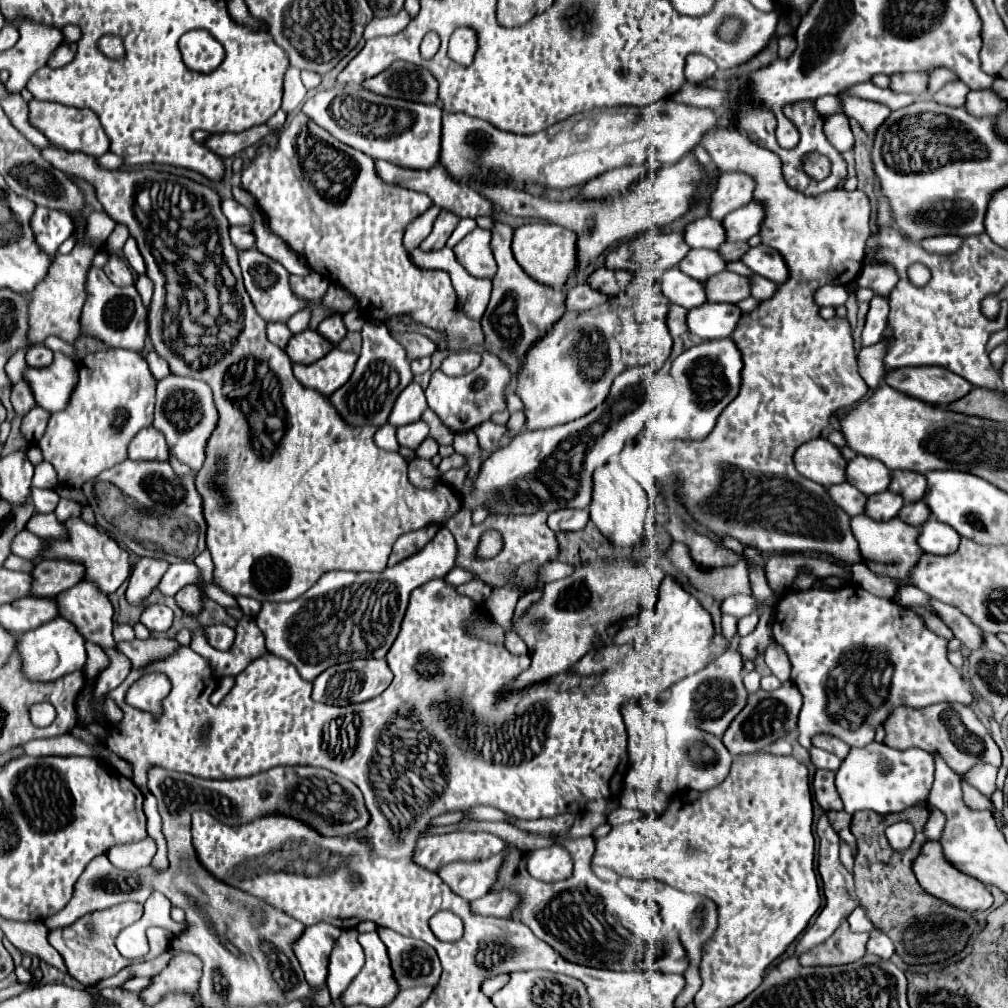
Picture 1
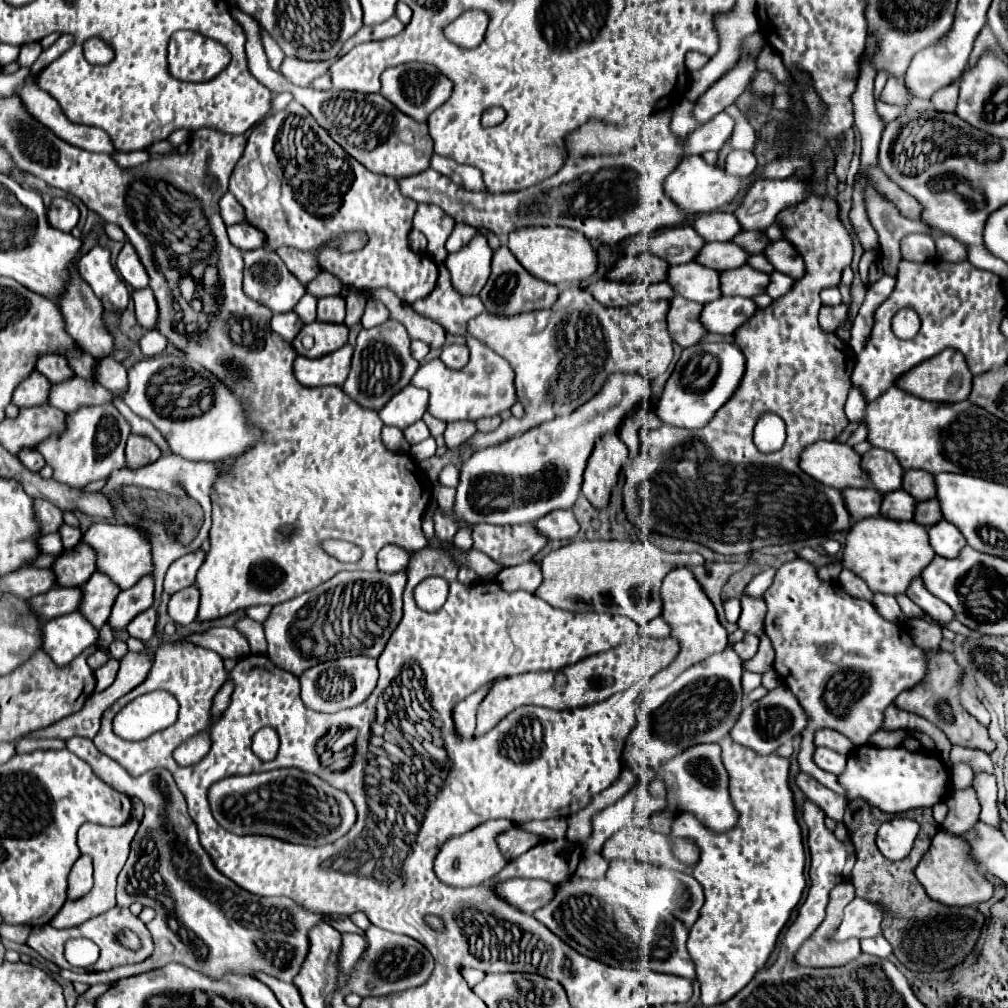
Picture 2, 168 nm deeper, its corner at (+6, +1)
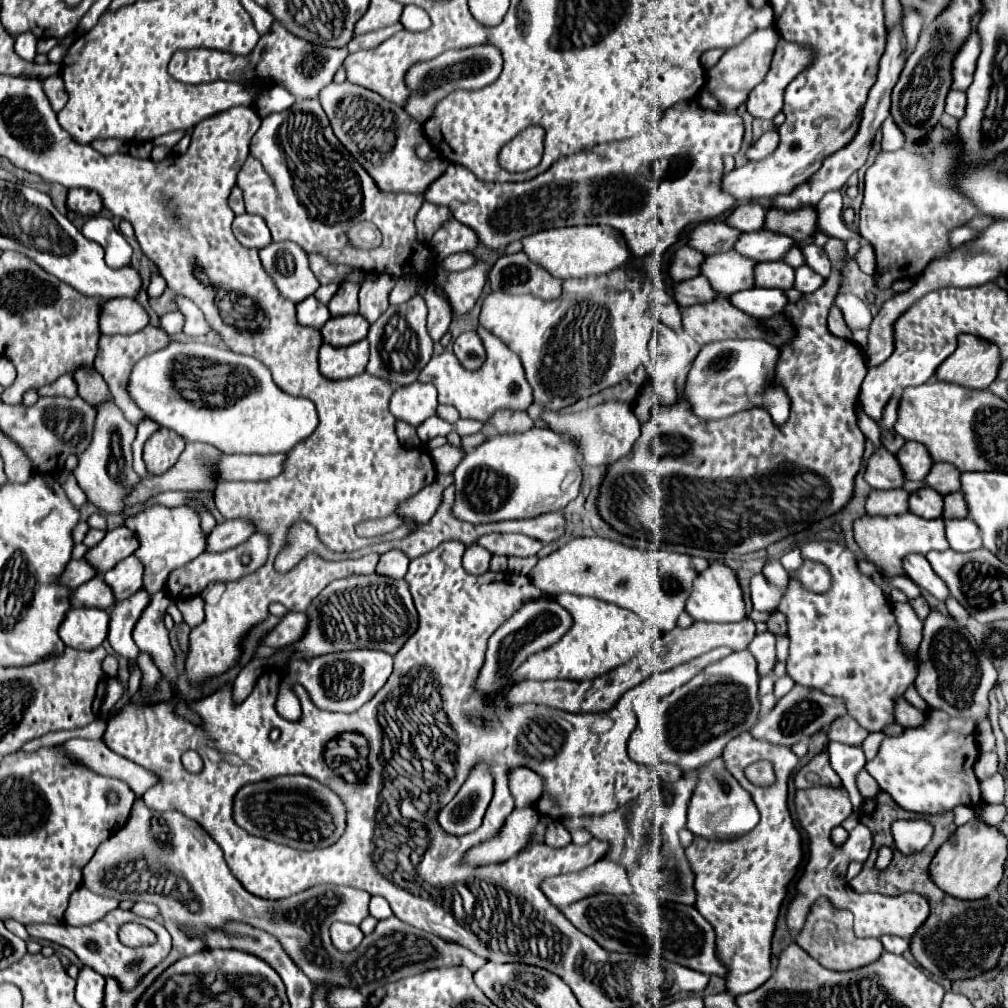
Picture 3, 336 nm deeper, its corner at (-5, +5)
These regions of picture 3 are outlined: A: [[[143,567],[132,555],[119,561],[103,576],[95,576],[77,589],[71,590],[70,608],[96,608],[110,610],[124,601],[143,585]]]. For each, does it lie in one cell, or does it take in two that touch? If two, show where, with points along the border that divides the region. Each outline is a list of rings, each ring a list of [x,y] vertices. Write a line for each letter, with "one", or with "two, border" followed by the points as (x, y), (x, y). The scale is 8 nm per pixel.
A: two, border (101, 576), (104, 583), (111, 590), (112, 597), (116, 602)

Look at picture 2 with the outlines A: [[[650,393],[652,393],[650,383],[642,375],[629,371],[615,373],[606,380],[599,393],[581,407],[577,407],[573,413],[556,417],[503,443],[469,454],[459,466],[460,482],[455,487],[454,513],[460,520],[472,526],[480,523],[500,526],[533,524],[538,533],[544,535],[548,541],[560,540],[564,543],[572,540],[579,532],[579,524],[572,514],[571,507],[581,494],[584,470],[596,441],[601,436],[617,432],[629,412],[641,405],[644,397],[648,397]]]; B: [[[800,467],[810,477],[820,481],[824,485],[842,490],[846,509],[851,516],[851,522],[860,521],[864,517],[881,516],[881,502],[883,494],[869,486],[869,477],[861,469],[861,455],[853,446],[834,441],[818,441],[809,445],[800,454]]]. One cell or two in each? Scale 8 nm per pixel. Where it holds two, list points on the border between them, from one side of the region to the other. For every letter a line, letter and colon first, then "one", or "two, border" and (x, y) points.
A: two, border (570, 509), (559, 508), (552, 510), (532, 523)
B: two, border (869, 486), (859, 488), (846, 487), (842, 490)

